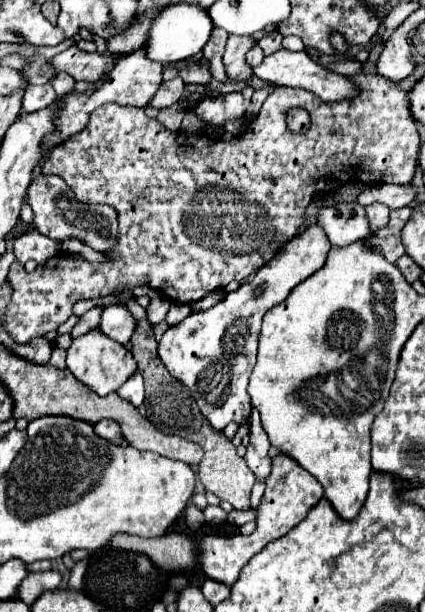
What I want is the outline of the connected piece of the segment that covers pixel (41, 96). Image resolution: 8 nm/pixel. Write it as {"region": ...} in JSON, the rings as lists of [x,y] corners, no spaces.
{"region":[[[42,84],[42,86],[28,86],[24,92],[24,102],[22,108],[26,112],[38,112],[48,108],[52,102],[58,100],[58,94],[54,92],[52,84]]]}

